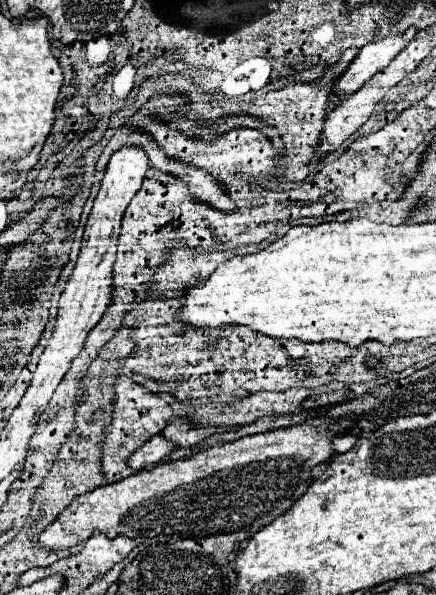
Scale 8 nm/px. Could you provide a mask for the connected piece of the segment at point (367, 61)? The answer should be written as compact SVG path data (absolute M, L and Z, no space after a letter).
M406 30L404 34L388 36L380 42L372 42L364 46L358 56L352 60L352 64L344 70L344 74L336 82L336 102L340 102L344 96L354 94L360 90L376 72L380 72L384 66L392 62L396 54L400 54L408 42L414 38L416 30Z

